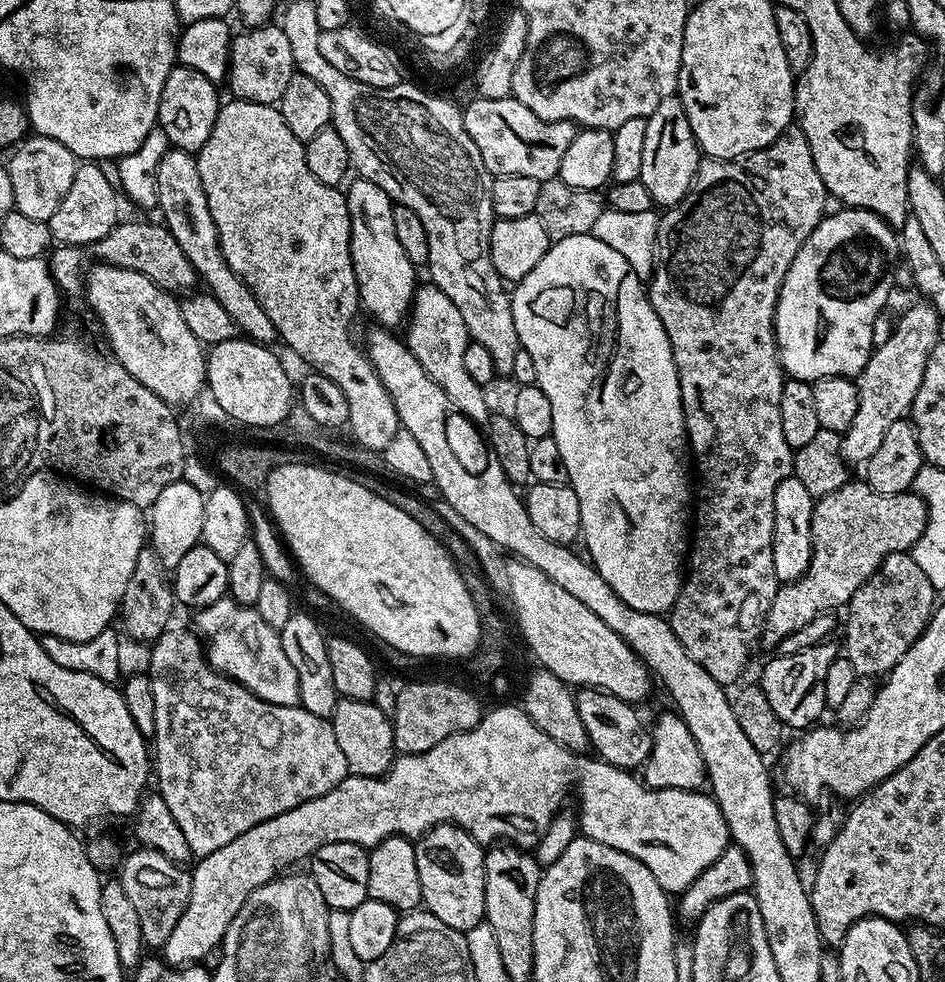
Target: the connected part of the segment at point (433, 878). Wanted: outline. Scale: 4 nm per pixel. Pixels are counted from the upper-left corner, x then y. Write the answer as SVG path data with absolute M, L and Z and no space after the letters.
M436 824L415 841L418 882L422 886L422 904L446 926L467 934L474 926L485 923L486 878L485 849L457 824Z

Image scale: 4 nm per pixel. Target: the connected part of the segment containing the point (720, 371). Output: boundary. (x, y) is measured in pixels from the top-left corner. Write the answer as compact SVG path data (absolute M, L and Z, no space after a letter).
M790 126L770 146L737 160L701 159L698 170L692 179L690 190L683 200L678 201L673 208L663 209L656 226L656 268L647 285L648 301L654 306L662 326L666 330L666 338L670 338L670 346L674 354L674 362L678 370L680 397L684 411L684 431L686 444L691 455L700 463L701 484L695 489L694 504L694 535L690 540L690 555L686 560L686 575L683 577L680 593L672 603L668 625L674 630L678 642L682 642L682 650L714 678L714 682L725 686L737 683L736 679L744 672L752 651L762 640L764 623L770 610L770 602L774 602L774 594L778 581L774 574L774 490L788 476L793 475L792 458L794 450L782 435L782 413L779 404L782 402L782 386L786 373L780 367L780 349L776 347L776 303L782 282L798 254L798 250L810 238L813 230L824 219L822 202L828 197L824 188L822 174L818 174L818 166L814 166L814 154L810 154L810 142L806 142L806 134L802 134L799 126Z

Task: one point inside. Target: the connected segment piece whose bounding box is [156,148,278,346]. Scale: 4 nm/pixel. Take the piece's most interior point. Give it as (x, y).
(181, 200)

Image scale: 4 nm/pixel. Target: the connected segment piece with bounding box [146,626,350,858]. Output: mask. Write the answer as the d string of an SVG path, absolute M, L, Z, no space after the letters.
M169 627L168 631L163 632L151 645L152 653L148 656L148 668L146 668L146 674L152 679L154 686L154 722L156 723L154 784L160 787L157 788L158 794L164 799L166 806L170 806L170 814L174 814L193 857L199 858L206 854L214 854L214 850L226 846L226 842L234 842L234 838L238 838L238 834L246 834L246 830L250 830L250 826L258 826L258 822L266 822L310 798L318 798L322 794L334 790L334 786L338 786L338 782L342 782L350 773L346 766L346 754L342 754L342 750L338 746L338 738L334 738L332 725L325 717L310 714L305 708L299 706L287 708L258 698L253 692L243 688L237 680L213 669L212 665L208 663L205 645L195 631L183 632L182 629L176 627Z

